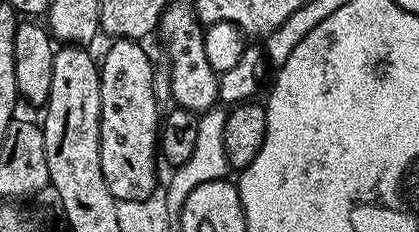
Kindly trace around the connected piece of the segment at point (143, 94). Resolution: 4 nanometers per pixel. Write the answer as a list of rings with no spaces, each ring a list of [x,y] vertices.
[[[117,38],[110,43],[112,46],[108,48],[107,55],[101,58],[101,69],[99,79],[101,80],[101,136],[99,137],[99,151],[101,152],[101,172],[105,176],[105,184],[109,184],[109,192],[115,197],[116,202],[119,201],[145,201],[151,194],[157,190],[155,185],[155,160],[157,162],[157,151],[160,139],[161,125],[161,104],[155,99],[153,92],[153,80],[155,79],[156,63],[151,63],[151,58],[142,50],[138,41],[129,38]]]

